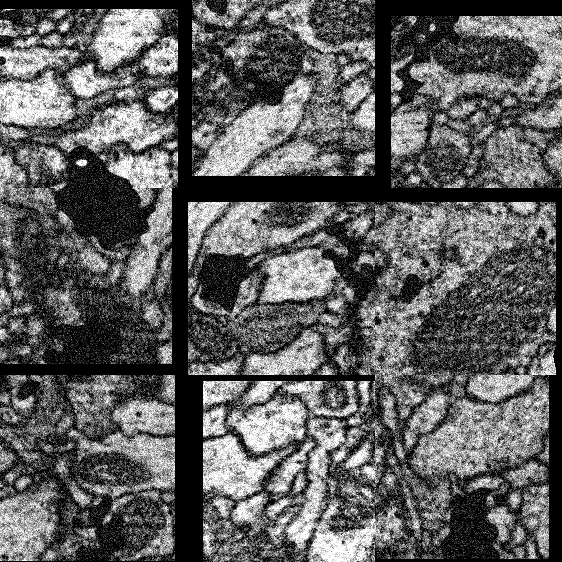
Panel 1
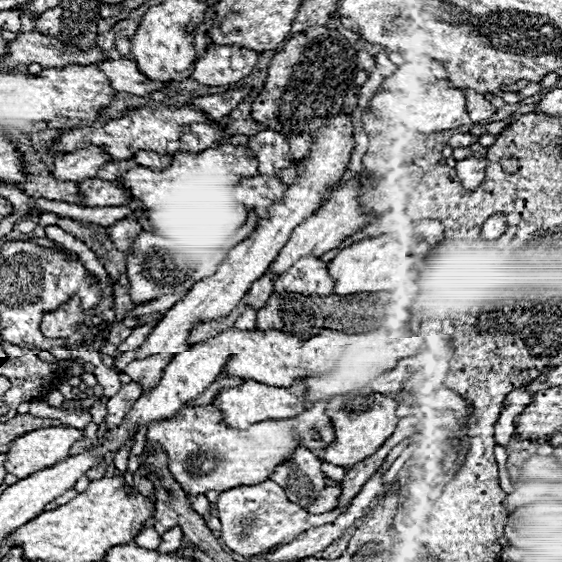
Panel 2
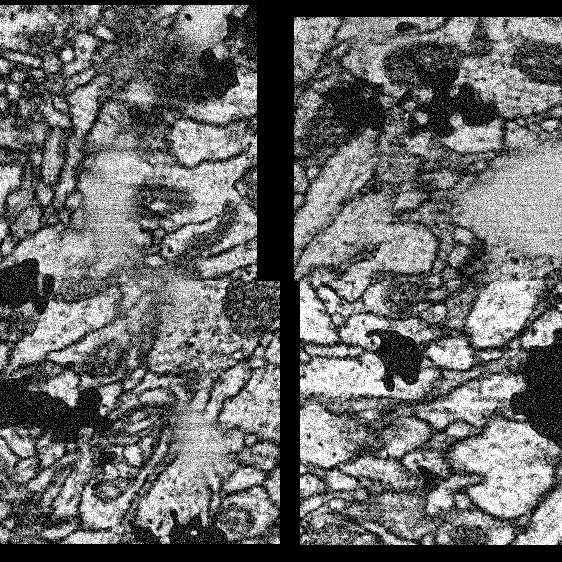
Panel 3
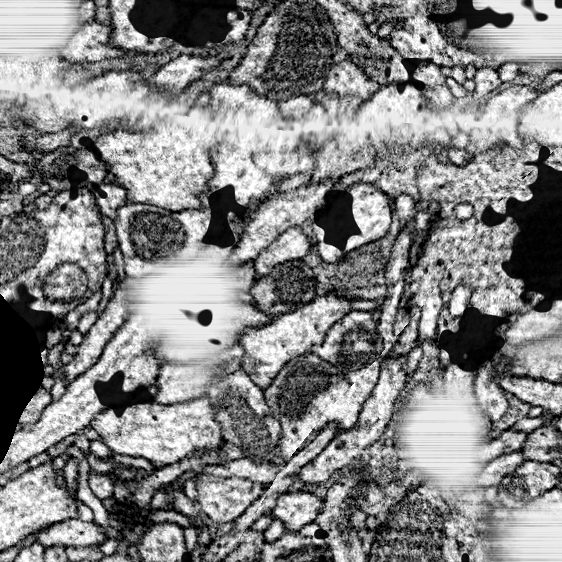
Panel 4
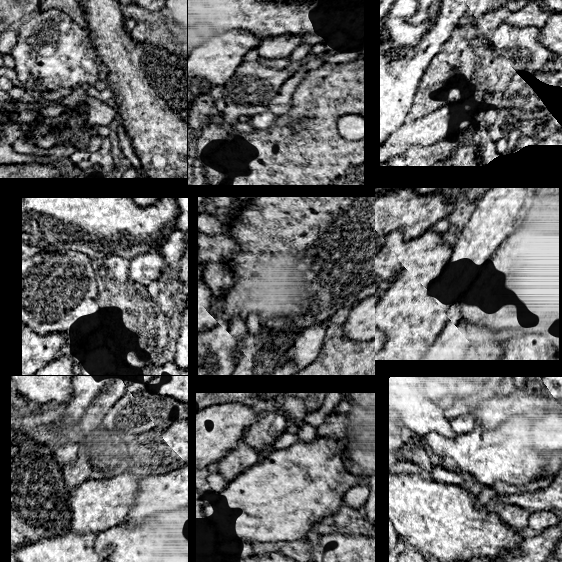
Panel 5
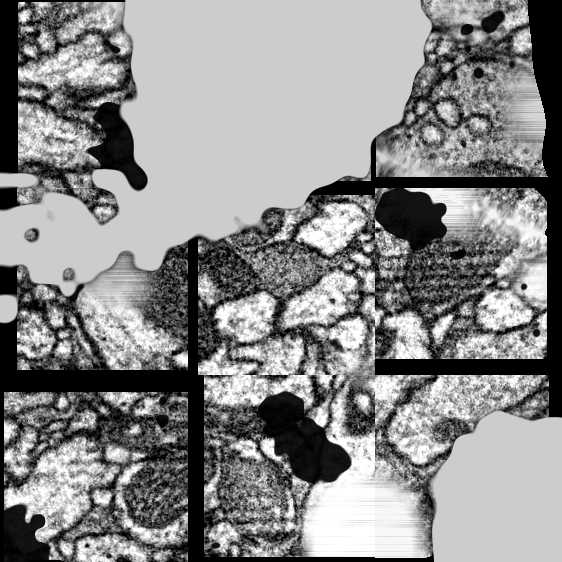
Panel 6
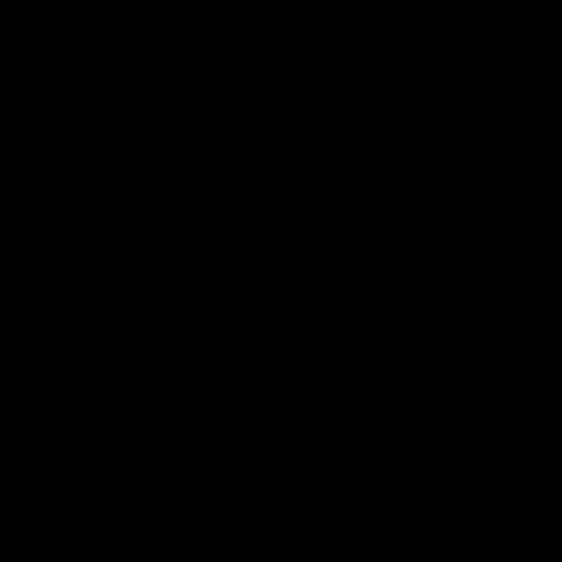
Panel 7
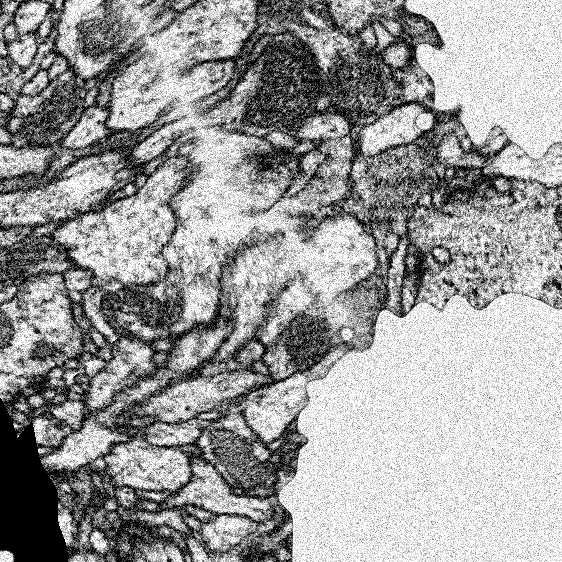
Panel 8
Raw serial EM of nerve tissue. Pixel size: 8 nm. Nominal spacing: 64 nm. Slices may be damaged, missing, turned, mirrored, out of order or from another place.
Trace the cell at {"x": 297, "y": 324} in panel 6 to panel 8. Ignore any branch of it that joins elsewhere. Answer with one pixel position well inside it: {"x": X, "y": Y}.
{"x": 273, "y": 407}

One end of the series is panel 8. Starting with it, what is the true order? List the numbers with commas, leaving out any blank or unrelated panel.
8, 4, 2, 3, 1, 5, 6

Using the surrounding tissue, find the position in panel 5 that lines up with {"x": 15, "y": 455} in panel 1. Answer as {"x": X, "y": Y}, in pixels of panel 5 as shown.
{"x": 281, "y": 417}

